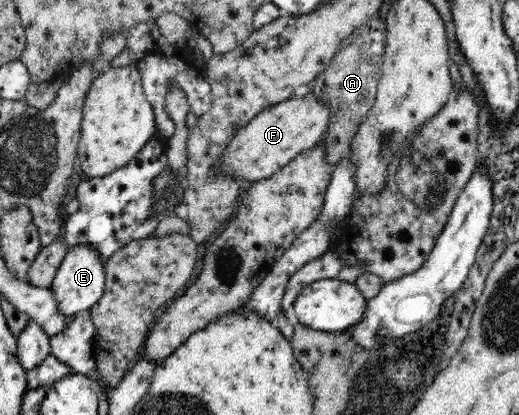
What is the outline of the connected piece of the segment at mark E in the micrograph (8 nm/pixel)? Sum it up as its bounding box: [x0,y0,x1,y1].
[51,242,106,320]

